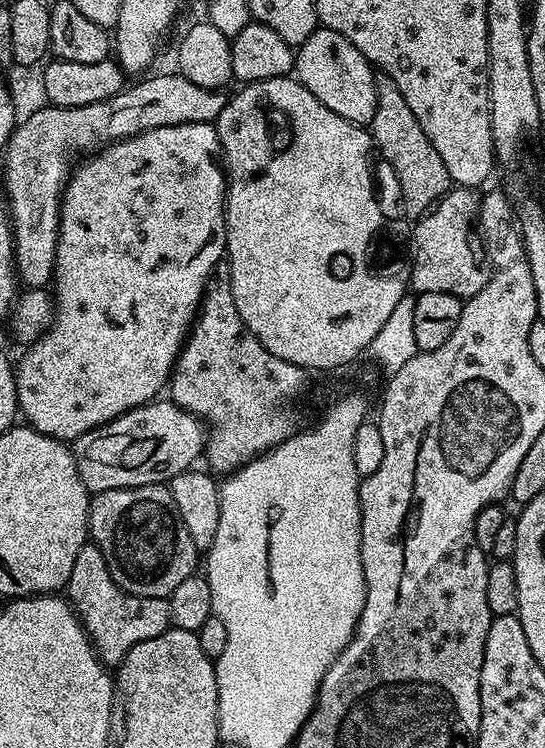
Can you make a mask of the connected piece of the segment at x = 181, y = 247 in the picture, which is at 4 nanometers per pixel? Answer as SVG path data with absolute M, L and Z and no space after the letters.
M175 124L174 126L158 126L158 130L146 130L137 136L131 136L125 140L118 140L115 144L107 145L95 154L89 155L83 161L84 165L77 167L75 171L68 177L68 182L64 186L64 194L60 201L60 237L56 243L56 270L54 273L54 285L56 284L56 292L54 288L54 311L52 314L52 322L48 325L44 335L33 344L27 345L24 357L21 358L20 364L15 365L16 373L16 397L20 403L19 415L26 419L27 427L38 430L42 434L46 434L55 440L63 440L65 442L74 442L82 434L86 434L90 430L100 428L104 424L108 424L114 418L118 418L122 413L134 410L143 404L150 404L153 400L161 395L160 392L165 391L166 385L169 383L172 368L176 365L176 360L180 356L180 350L184 347L184 341L188 339L188 333L192 331L192 325L200 311L200 306L204 298L204 293L210 283L212 271L216 268L216 263L221 263L222 257L226 252L226 226L224 225L224 210L226 207L226 172L222 167L220 150L220 139L212 124Z

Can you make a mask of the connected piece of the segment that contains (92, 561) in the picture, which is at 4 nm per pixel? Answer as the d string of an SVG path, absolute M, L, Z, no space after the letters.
M91 542L84 544L82 550L78 550L78 558L74 558L74 570L70 570L66 585L66 599L80 617L96 655L108 666L118 666L135 644L146 642L146 638L158 638L158 634L167 632L172 623L167 599L135 596L122 590L118 582L114 582L102 550Z

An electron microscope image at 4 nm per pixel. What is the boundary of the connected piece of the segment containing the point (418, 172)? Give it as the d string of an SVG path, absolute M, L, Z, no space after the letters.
M376 72L376 109L370 125L372 143L375 151L392 167L396 175L396 184L400 187L400 196L405 210L418 218L425 215L437 202L448 193L450 181L446 174L446 162L442 162L438 150L430 146L430 138L422 134L422 126L418 126L418 118L410 111L406 98L402 98L402 90L385 72Z

